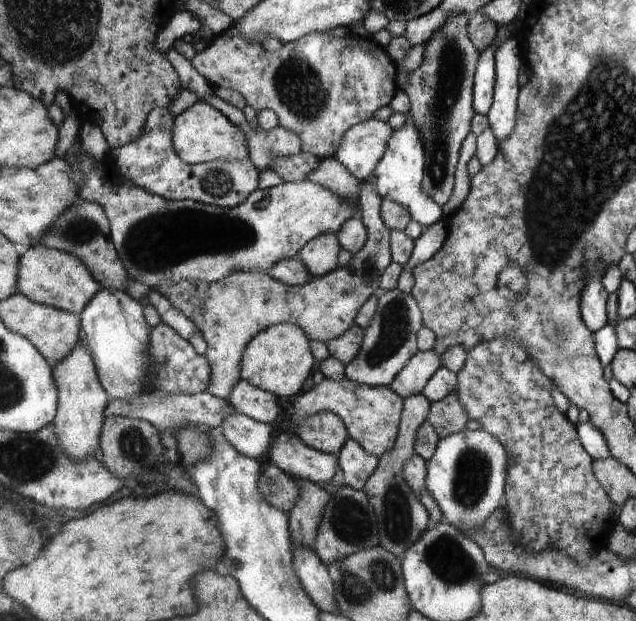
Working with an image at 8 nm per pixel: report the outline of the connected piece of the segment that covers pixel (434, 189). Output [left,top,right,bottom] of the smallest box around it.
[403,16,480,206]

